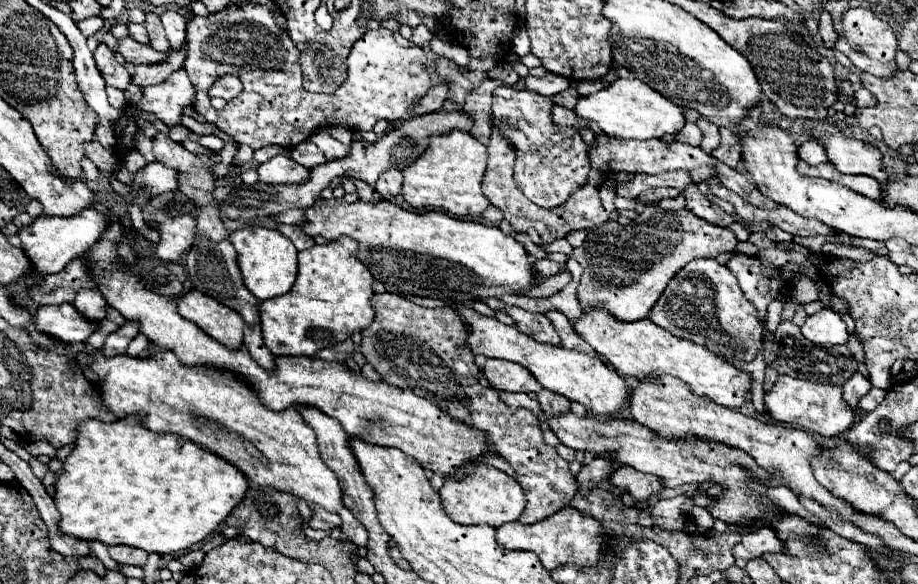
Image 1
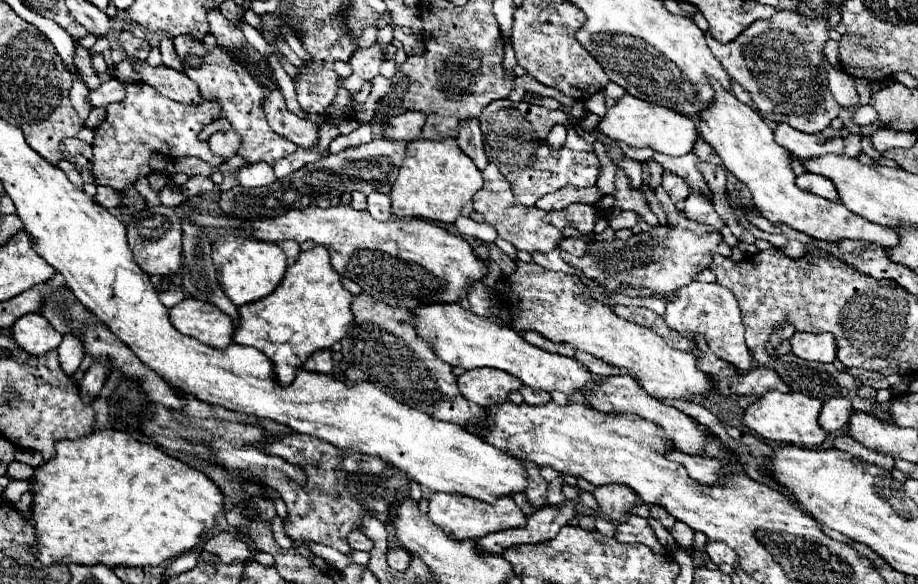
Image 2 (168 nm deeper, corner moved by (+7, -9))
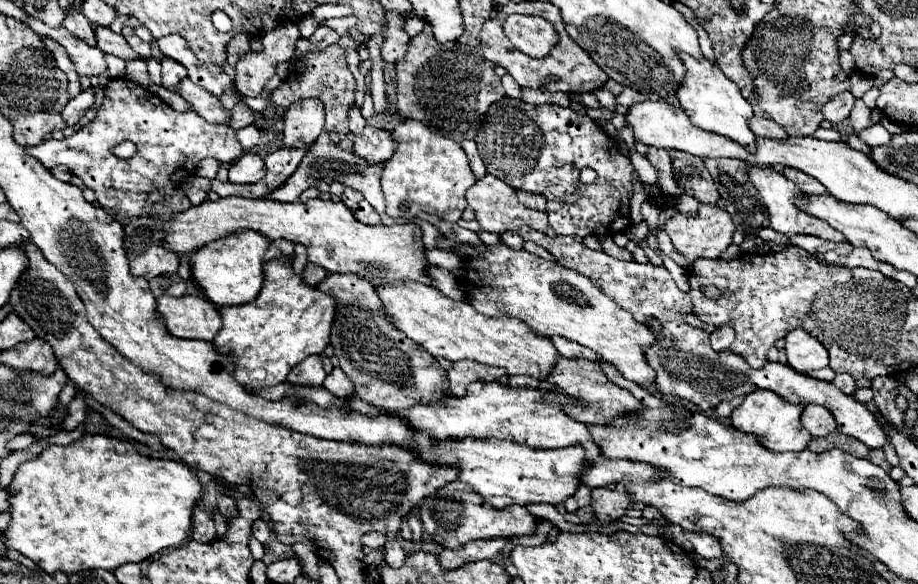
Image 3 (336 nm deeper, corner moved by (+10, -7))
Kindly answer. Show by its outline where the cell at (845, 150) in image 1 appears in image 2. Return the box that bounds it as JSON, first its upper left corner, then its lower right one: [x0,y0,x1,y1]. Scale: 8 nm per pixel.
[775,125,843,159]

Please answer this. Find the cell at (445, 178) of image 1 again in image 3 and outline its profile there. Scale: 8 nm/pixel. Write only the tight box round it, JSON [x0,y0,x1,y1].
[380,119,476,223]

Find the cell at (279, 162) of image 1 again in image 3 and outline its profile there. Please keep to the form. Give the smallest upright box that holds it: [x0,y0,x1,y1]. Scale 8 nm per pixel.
[228,153,264,183]

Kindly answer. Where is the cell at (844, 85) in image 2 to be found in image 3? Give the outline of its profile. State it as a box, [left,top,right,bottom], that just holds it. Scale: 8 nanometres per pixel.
[822,93,854,123]

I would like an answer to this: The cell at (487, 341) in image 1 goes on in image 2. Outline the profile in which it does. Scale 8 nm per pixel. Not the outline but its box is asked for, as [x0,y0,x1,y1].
[413,303,595,397]

